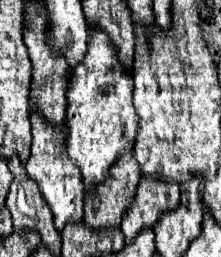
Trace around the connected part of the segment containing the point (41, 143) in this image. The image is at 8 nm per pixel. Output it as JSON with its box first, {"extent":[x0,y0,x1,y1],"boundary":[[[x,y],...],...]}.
{"extent":[26,114,84,230],"boundary":[[[34,114],[30,122],[32,122],[32,152],[26,162],[26,170],[32,176],[32,180],[36,180],[40,192],[44,194],[44,200],[52,208],[56,228],[62,230],[66,224],[76,224],[82,220],[84,184],[80,178],[80,168],[66,154],[68,130],[64,130],[64,122],[62,126],[48,126],[48,122],[40,118],[40,114]]]}

